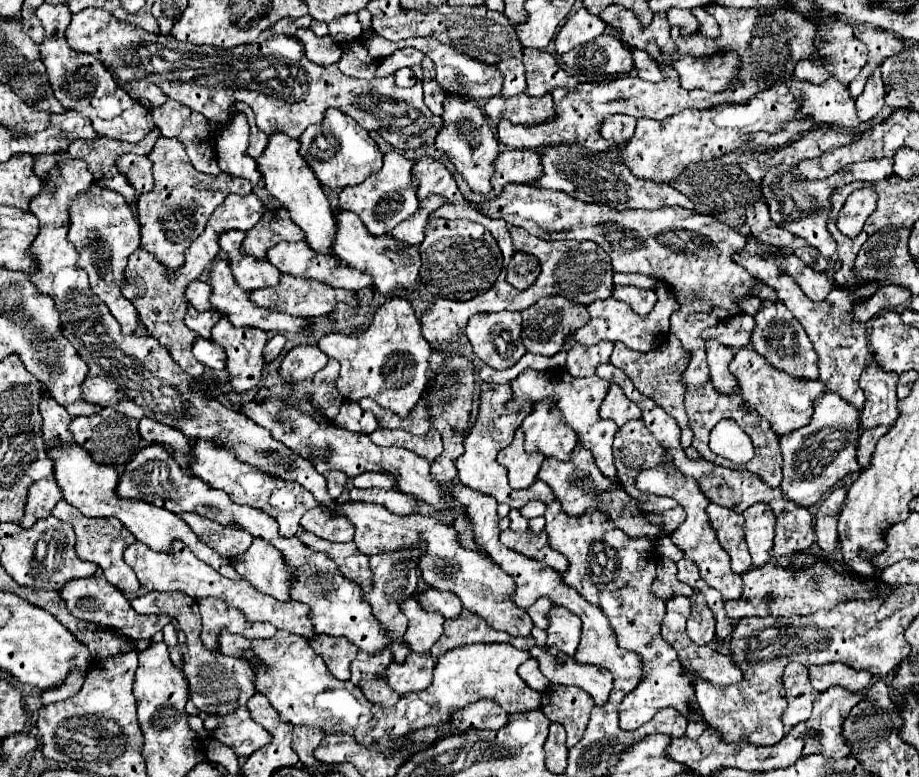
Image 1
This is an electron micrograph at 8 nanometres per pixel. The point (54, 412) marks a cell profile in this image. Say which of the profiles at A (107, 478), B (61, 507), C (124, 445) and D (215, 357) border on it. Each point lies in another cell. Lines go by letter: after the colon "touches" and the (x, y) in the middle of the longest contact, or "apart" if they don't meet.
A: touches (59, 440)
B: apart
C: touches (69, 429)
D: apart

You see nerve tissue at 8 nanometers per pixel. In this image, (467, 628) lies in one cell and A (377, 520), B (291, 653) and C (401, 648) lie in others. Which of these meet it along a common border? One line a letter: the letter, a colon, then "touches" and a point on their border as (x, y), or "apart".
A: touches (493, 627)
B: touches (486, 642)
C: apart

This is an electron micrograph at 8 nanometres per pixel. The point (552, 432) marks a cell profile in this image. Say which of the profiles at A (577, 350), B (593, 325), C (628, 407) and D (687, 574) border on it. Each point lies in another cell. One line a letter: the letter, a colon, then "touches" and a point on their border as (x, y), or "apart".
A: apart
B: apart
C: apart
D: apart

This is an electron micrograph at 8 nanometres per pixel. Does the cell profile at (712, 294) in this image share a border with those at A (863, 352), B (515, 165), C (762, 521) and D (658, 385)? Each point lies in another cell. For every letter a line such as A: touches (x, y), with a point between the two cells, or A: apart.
A: touches (739, 263)
B: touches (518, 182)
C: apart
D: touches (688, 360)

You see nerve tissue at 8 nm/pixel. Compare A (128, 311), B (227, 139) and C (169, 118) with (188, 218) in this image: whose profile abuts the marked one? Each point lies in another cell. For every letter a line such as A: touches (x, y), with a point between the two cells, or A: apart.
A: touches (139, 225)
B: touches (238, 177)
C: touches (188, 156)

